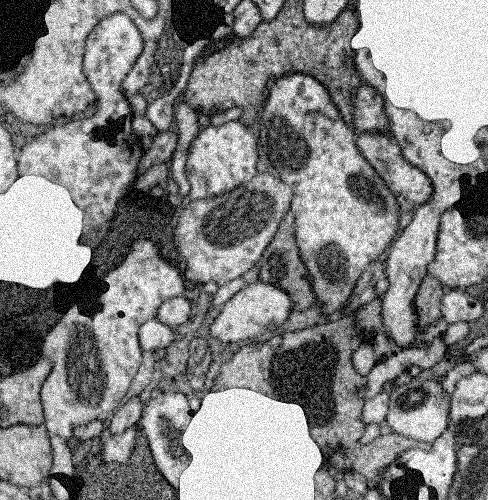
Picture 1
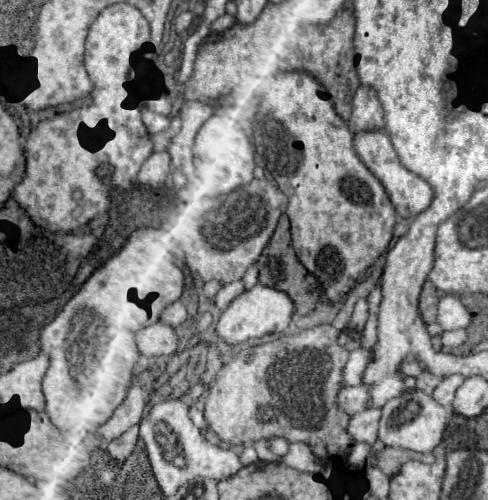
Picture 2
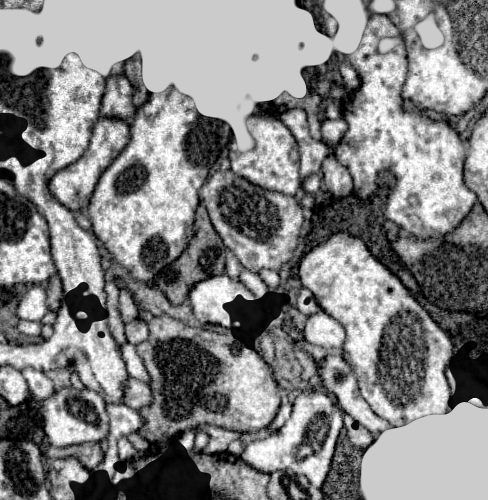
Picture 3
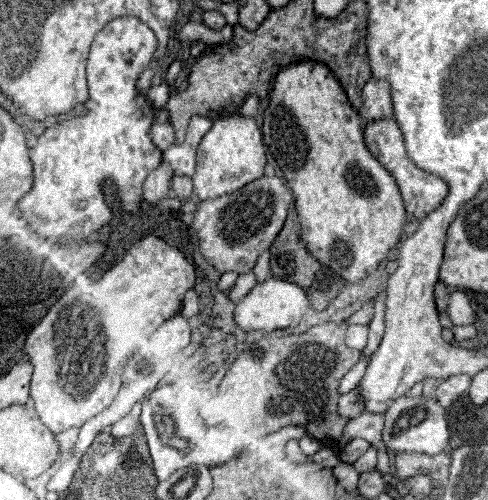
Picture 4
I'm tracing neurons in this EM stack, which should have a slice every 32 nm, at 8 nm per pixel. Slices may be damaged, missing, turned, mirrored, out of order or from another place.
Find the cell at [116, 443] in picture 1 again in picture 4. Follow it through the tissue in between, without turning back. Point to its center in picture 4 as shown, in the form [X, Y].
[124, 427]

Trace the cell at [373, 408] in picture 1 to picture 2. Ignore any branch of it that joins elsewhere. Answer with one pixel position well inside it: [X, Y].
[363, 427]

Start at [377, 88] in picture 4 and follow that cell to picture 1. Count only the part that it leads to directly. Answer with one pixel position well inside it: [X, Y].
[368, 105]

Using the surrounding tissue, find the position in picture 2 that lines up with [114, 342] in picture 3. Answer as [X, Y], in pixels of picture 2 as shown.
[370, 350]

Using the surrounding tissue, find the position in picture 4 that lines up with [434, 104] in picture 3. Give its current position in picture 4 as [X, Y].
[60, 110]

